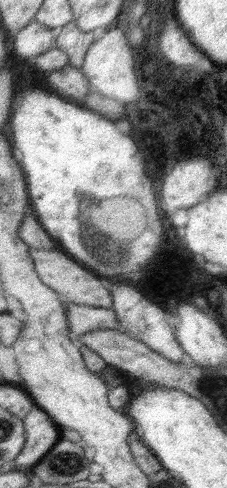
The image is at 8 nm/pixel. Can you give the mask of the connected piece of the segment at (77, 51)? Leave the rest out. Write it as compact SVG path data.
M72 19L70 23L66 23L62 29L58 29L58 35L56 35L56 41L54 41L54 47L64 51L68 55L68 65L70 67L76 67L80 69L82 63L84 63L84 57L86 57L86 49L88 45L94 43L94 33L84 33L78 29L76 21Z

